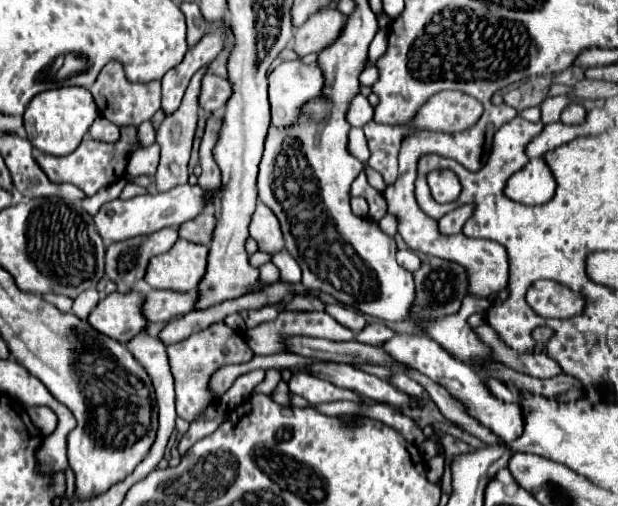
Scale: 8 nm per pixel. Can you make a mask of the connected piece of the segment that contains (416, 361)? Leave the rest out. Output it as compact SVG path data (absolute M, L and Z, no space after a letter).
M397 333L391 341L387 341L383 345L383 349L395 357L397 361L413 367L413 369L419 369L423 375L431 377L435 383L439 383L441 387L445 387L455 399L459 399L471 417L475 417L481 425L489 427L493 433L497 433L503 441L511 443L515 441L517 437L521 437L523 433L523 409L521 405L517 403L505 403L505 401L499 401L495 399L489 389L485 387L483 379L469 367L469 365L463 365L463 361L451 357L451 353L447 353L437 341L431 341L429 337L425 335L407 335L407 333Z

